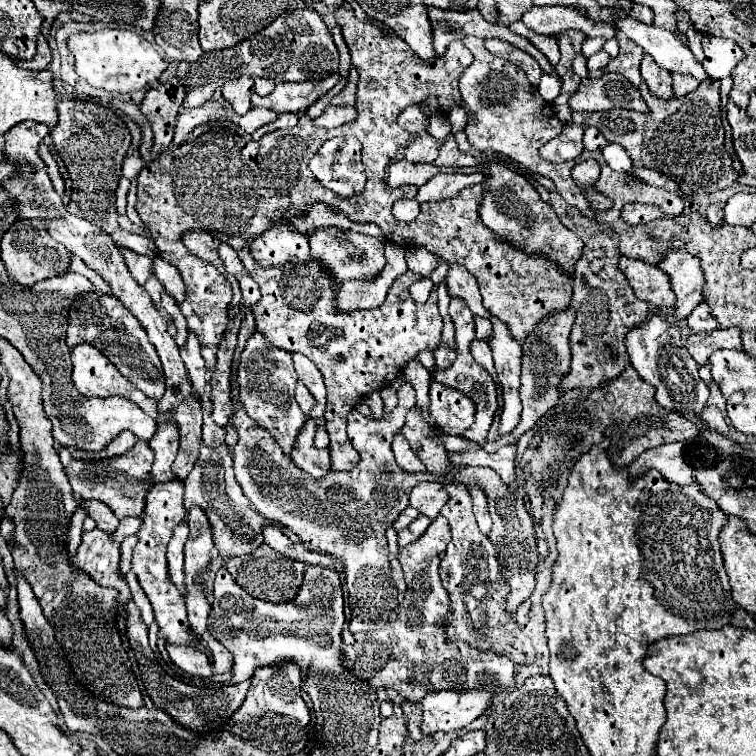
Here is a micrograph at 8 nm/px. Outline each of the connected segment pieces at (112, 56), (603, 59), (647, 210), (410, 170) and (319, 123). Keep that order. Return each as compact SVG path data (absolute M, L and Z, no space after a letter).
M101 29L93 33L71 33L67 39L69 51L75 55L75 71L95 87L113 93L131 93L147 83L155 83L167 69L167 61L151 47L147 39L127 29Z
M597 51L595 55L591 55L591 57L587 59L587 67L589 67L591 71L597 71L597 69L605 69L609 61L611 61L611 57L609 57L605 51Z
M627 203L621 211L623 219L629 223L629 225L639 225L639 223L649 223L653 219L659 219L659 217L665 217L665 219L673 218L673 215L663 213L657 205L641 205L641 203Z
M405 159L395 161L389 167L389 177L387 183L391 183L391 187L401 187L401 185L417 185L421 187L423 183L427 183L433 175L437 173L447 172L446 167L437 167L437 165L423 165L423 163L409 163Z
M329 105L317 119L313 119L315 127L339 127L355 119L355 107L333 107Z

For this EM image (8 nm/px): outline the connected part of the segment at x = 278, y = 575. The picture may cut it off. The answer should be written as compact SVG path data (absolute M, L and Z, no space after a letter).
M263 543L251 555L227 559L225 567L233 575L233 579L237 581L237 585L241 589L245 589L251 597L267 599L267 595L277 595L279 599L287 601L289 597L293 597L297 593L297 589L299 589L299 585L303 581L303 571L305 571L307 563L291 561L291 559L279 555L277 551L271 551L271 547L267 547L267 543Z

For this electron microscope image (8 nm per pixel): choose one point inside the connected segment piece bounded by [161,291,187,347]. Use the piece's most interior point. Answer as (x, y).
(169, 304)

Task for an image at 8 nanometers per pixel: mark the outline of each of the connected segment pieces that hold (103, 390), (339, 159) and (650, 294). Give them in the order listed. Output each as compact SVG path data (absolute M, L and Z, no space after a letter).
M81 343L81 345L73 347L71 349L71 361L73 361L73 381L75 381L75 387L81 391L81 395L85 395L85 397L113 397L113 395L121 395L121 397L127 397L133 403L137 403L149 417L153 417L153 419L159 417L159 409L157 409L155 399L143 395L133 383L129 383L115 369L115 365L107 357L103 357L103 353L97 347L93 347L89 343Z
M355 137L325 141L309 161L315 179L341 197L359 195L367 183L361 163L361 143Z
M623 255L619 259L619 269L627 275L639 299L657 307L675 305L675 293L671 291L669 275L665 275L657 265L647 265L643 261L635 261Z

